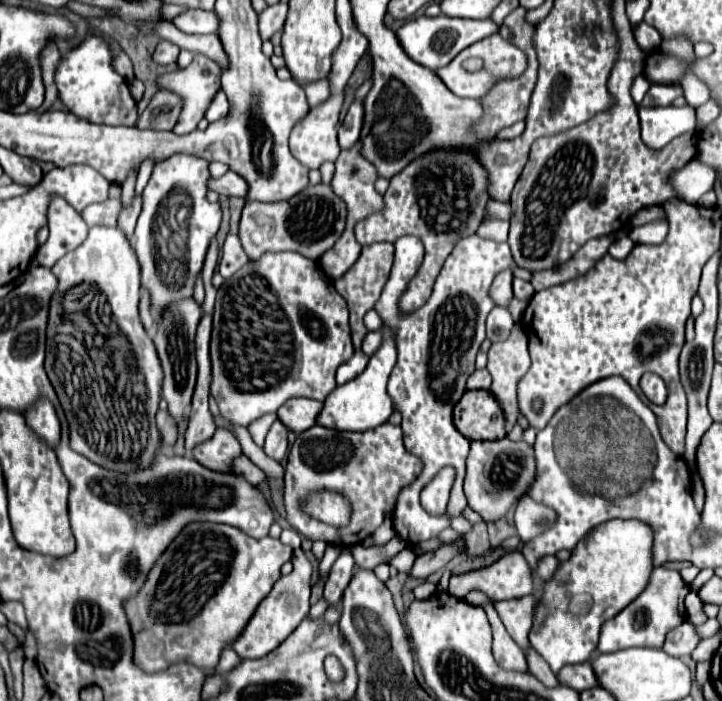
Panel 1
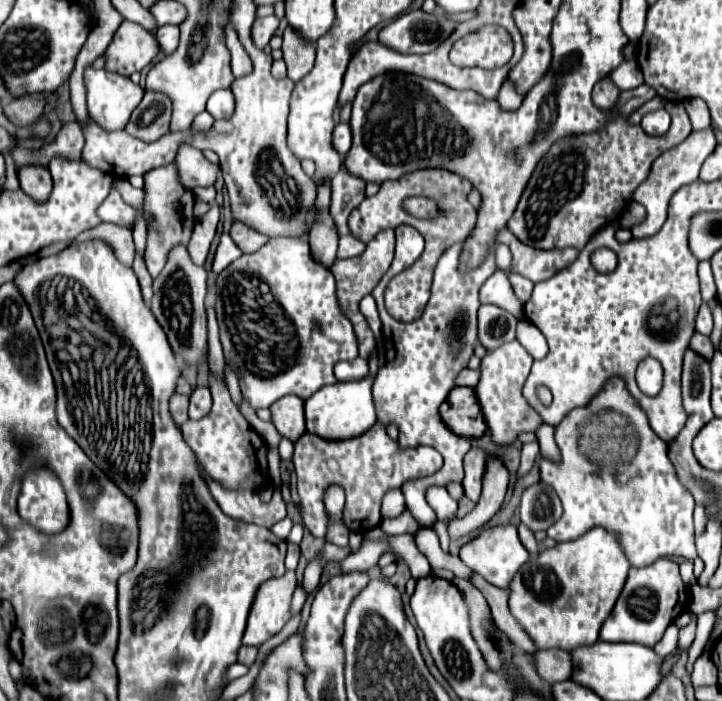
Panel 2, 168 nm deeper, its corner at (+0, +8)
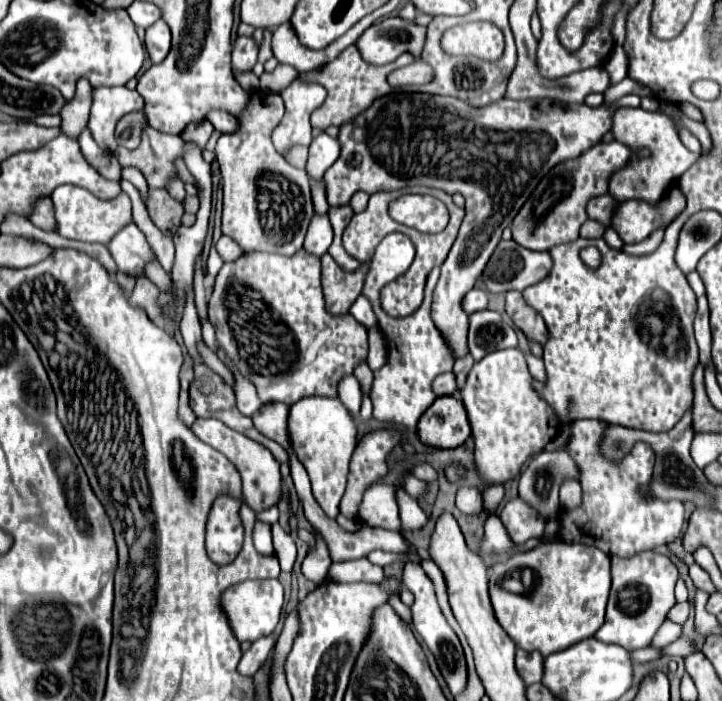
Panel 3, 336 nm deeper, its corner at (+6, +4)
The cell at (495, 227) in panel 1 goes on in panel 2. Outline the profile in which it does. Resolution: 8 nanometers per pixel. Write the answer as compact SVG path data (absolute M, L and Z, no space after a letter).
M506 227L498 231L496 241L508 245L512 251L512 269L510 271L520 273L522 277L530 279L532 283L554 277L558 271L562 271L564 267L568 267L572 261L578 259L578 249L554 249L554 251L532 249L532 247L520 243Z

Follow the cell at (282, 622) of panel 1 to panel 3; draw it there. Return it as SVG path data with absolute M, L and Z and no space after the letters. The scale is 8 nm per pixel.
M264 579L264 581L244 581L240 585L232 585L222 593L220 599L224 605L224 615L232 625L232 633L238 641L256 641L264 635L270 635L280 621L280 611L284 603L284 589L278 579Z

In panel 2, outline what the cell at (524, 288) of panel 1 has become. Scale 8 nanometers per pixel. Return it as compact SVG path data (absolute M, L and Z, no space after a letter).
M510 273L510 275L508 275L508 279L510 279L512 289L514 289L514 293L518 295L518 299L520 299L522 303L526 303L526 301L530 299L530 293L532 293L534 283L532 283L532 281L528 281L526 277L518 275L518 273Z

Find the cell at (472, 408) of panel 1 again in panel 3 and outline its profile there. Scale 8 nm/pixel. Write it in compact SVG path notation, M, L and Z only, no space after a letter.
M438 397L418 421L418 437L436 449L454 449L470 437L466 409L456 397Z

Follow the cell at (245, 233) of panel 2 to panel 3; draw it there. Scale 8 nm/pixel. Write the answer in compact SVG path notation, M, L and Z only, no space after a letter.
M222 235L222 237L218 239L218 243L216 243L216 251L220 253L220 257L222 257L224 263L236 261L236 259L242 255L240 247L236 245L236 241L232 241L230 237L224 237L224 235Z

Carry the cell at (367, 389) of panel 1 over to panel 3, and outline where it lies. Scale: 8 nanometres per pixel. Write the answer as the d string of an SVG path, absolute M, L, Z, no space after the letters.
M306 397L290 407L288 413L288 437L292 437L292 449L306 467L312 483L312 493L318 505L328 517L338 515L340 499L348 481L348 465L356 447L356 423L354 417L344 409L338 397Z

